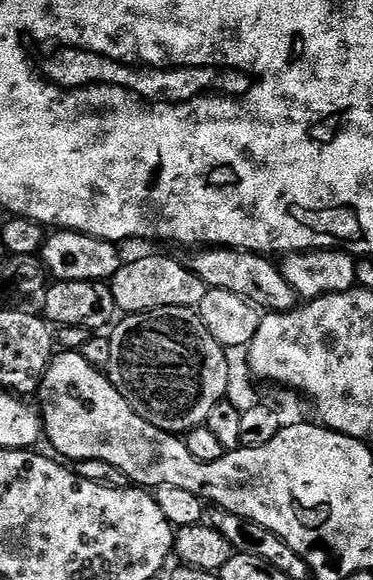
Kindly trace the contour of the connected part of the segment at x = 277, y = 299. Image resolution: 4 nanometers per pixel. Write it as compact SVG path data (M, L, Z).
M205 247L197 253L191 260L191 267L203 279L203 283L211 289L226 289L235 295L239 295L243 299L247 299L252 305L260 307L265 311L275 313L287 313L290 309L297 308L299 298L295 290L291 287L291 283L287 283L287 279L283 279L280 268L276 264L272 265L268 256L260 253L250 253L248 249L233 249L226 247Z

